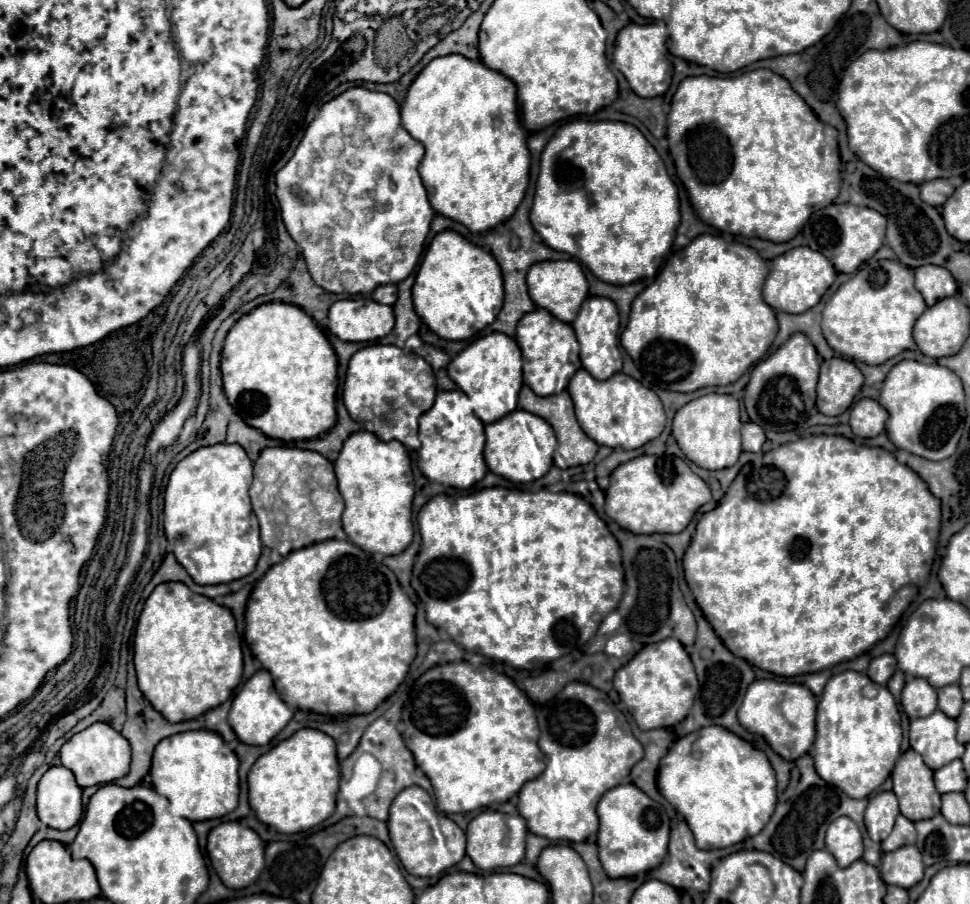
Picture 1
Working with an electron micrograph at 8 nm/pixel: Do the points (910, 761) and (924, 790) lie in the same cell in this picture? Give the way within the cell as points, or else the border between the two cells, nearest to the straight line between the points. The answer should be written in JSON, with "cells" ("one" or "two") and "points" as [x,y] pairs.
{"cells":"one","points":[[918,783]]}

